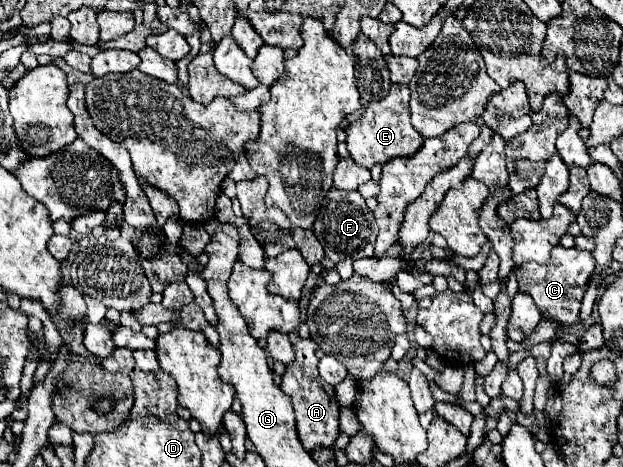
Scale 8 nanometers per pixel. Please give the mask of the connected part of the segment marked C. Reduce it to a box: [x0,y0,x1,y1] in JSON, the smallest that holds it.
[516,246,594,324]

